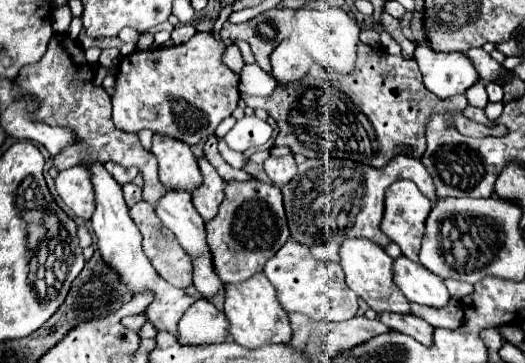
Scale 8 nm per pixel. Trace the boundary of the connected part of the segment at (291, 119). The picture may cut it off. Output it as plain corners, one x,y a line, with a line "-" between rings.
366,43
358,45
352,73
342,75
324,69
322,65
312,65
300,81
278,85
270,97
250,101
252,107
264,109
278,123
280,131
274,139
276,147
286,145
292,153
302,153
306,157
340,157
372,167
386,165
398,153
422,157
426,151
426,119
434,112
450,111
456,129
470,137
506,133
504,125
488,127
462,117
460,111
466,103
464,95
440,99
434,93
428,93
414,59
392,57
384,49
378,47
374,51

